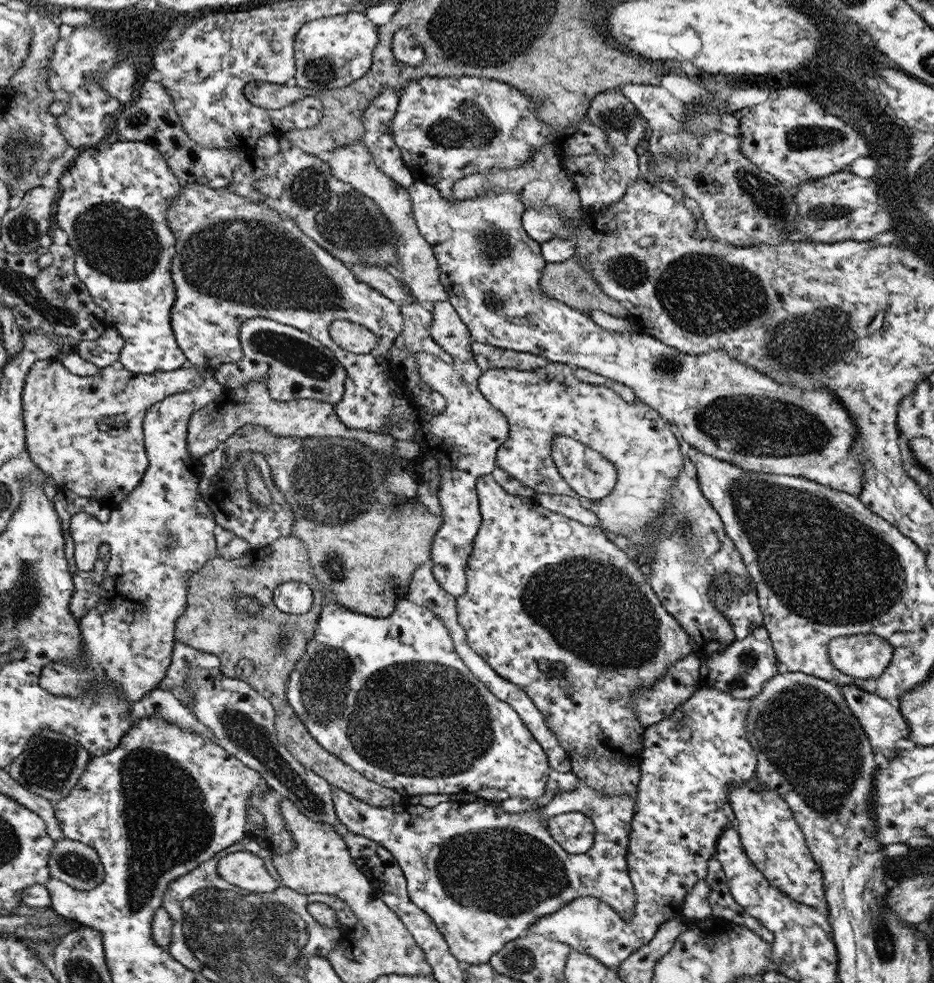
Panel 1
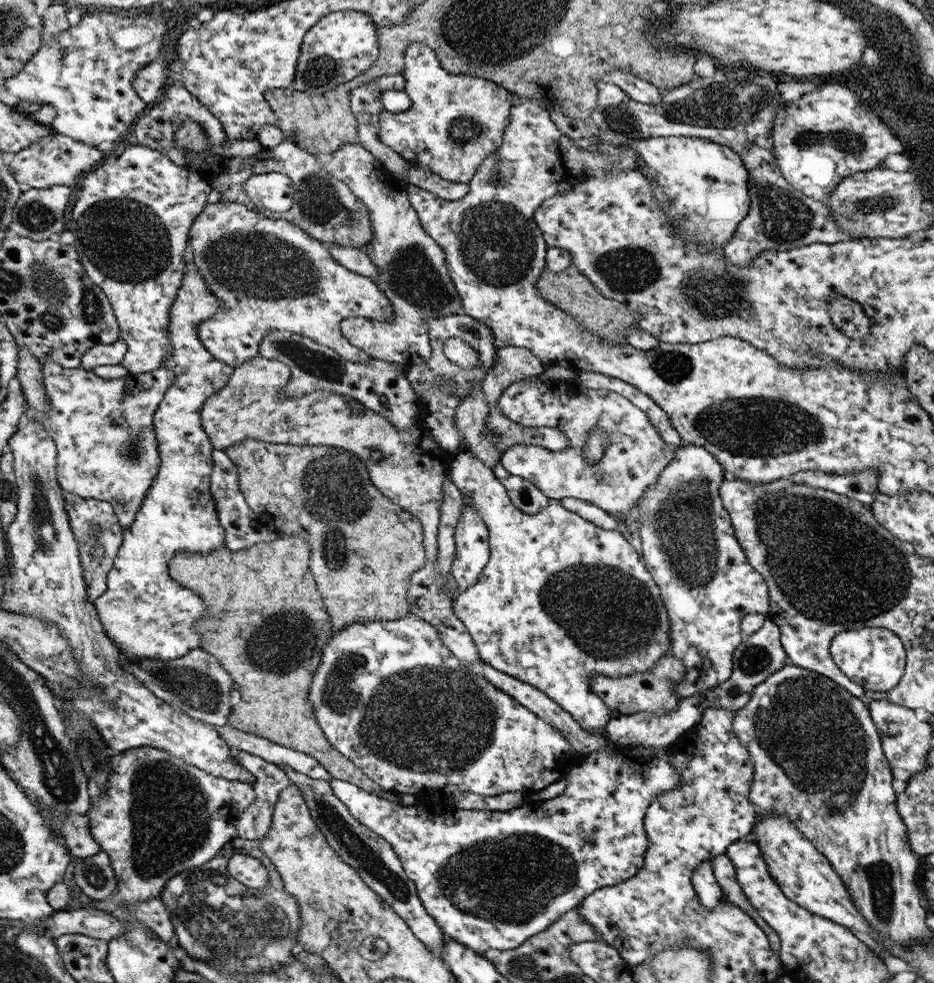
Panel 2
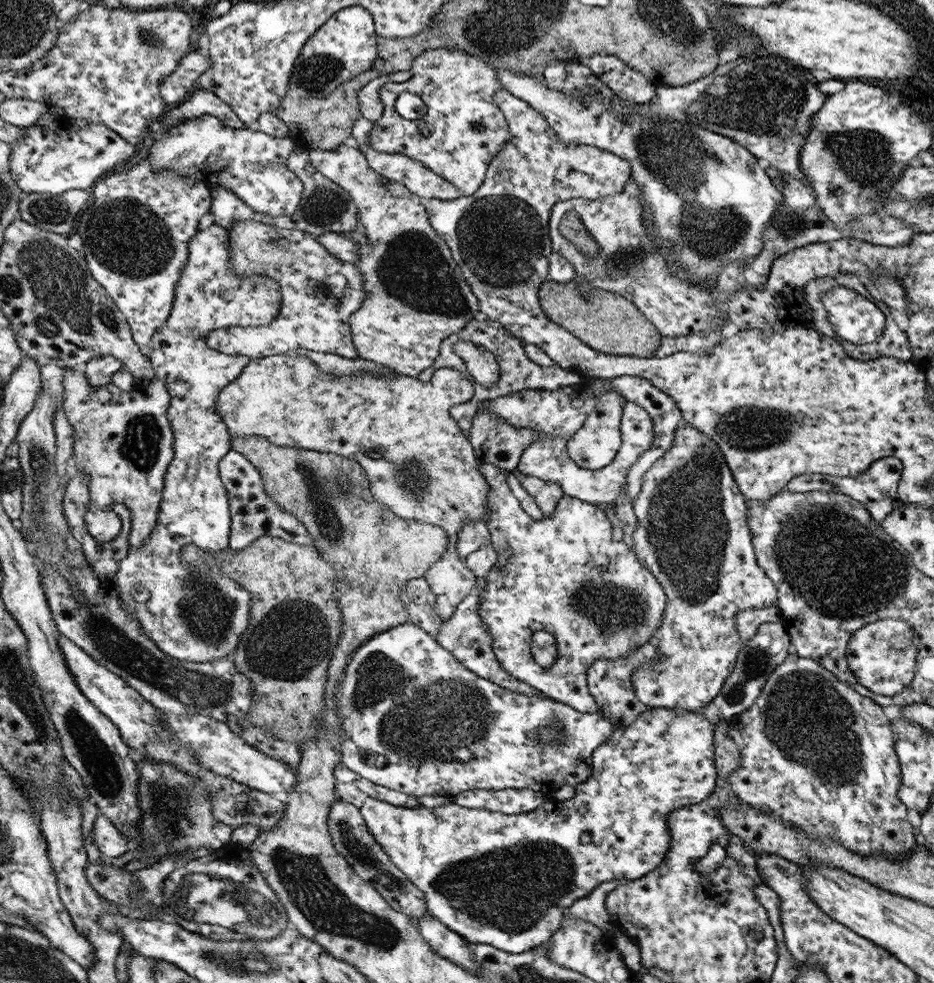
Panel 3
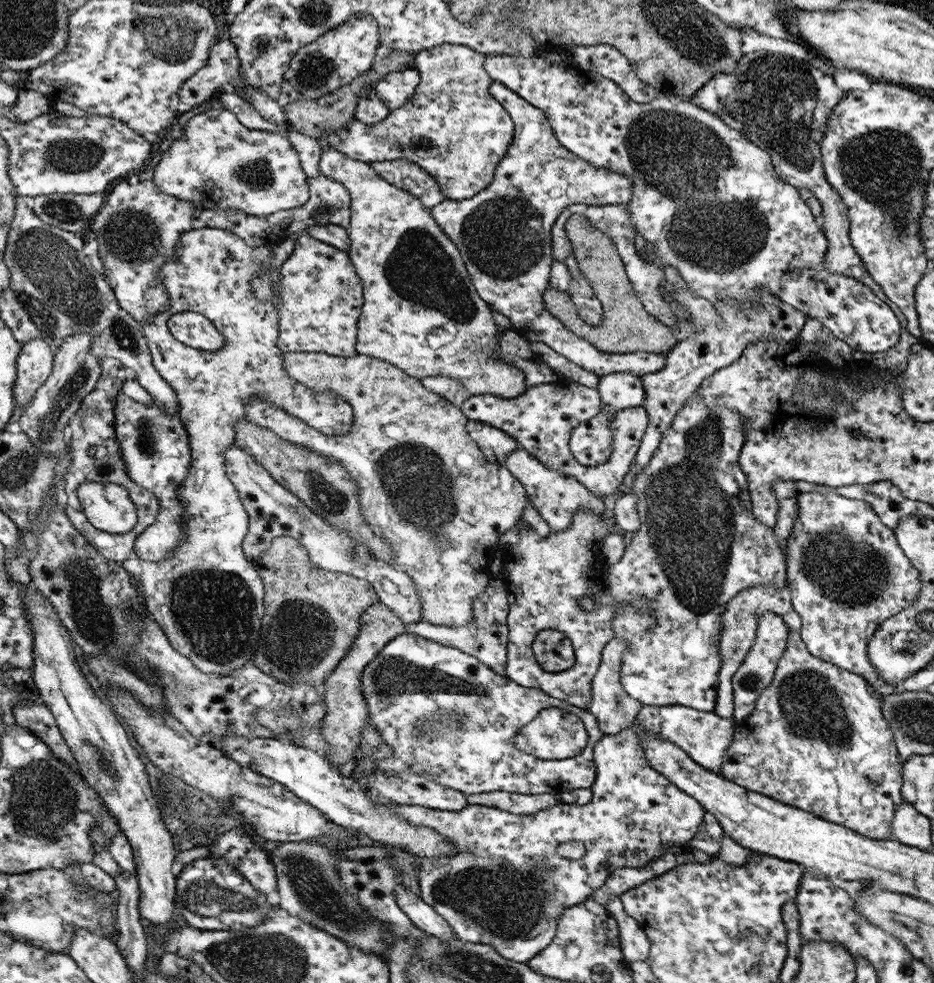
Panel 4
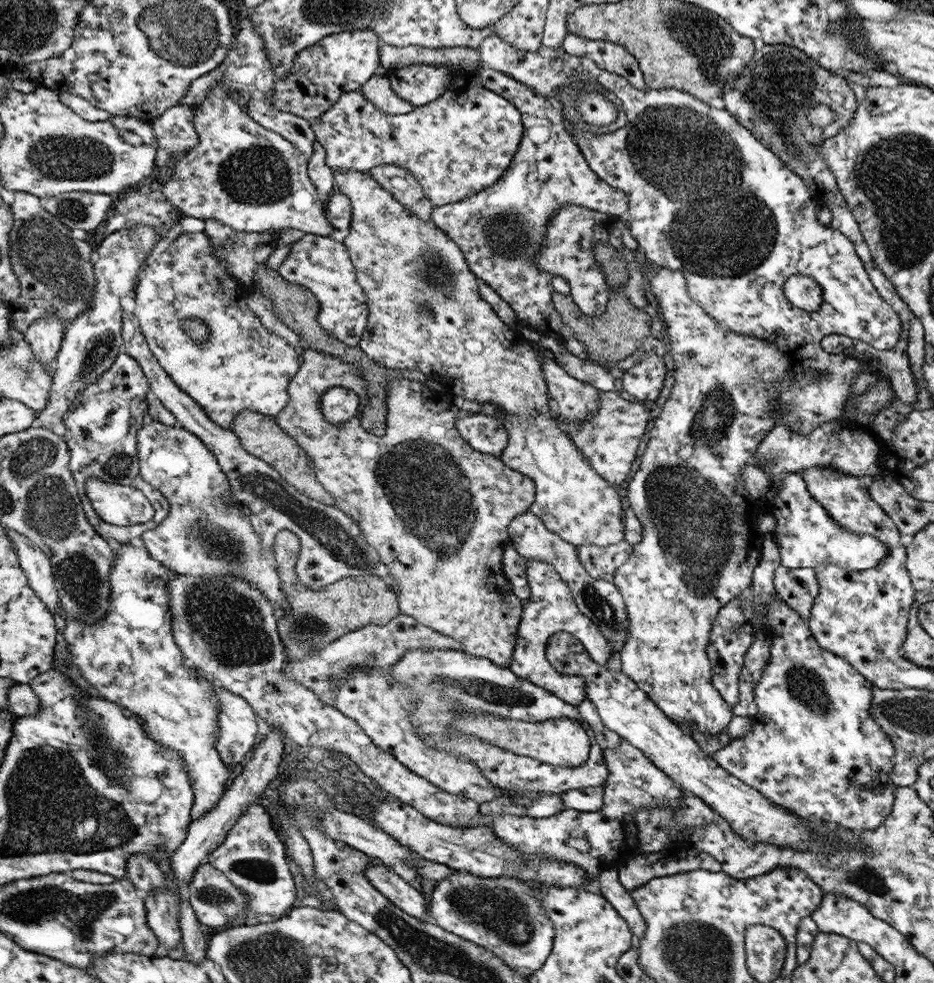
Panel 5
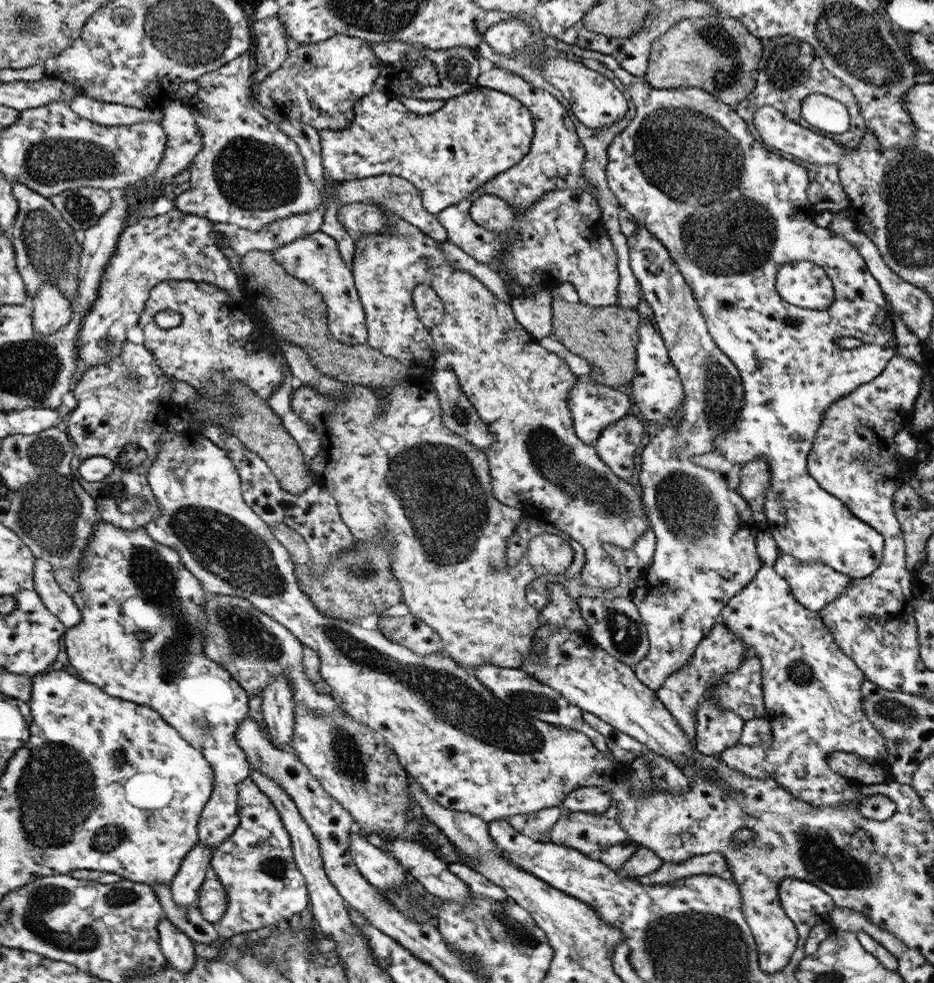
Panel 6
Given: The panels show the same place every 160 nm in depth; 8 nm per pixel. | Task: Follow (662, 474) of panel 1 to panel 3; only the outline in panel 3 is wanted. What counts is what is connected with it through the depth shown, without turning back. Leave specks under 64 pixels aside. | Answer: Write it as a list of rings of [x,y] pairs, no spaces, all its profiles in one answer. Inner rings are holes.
[[[577,383],[558,390],[537,389],[512,392],[508,396],[486,400],[481,407],[496,413],[512,426],[528,427],[545,434],[540,441],[529,444],[525,452],[521,454],[517,469],[521,470],[522,474],[534,475],[536,478],[549,482],[560,482],[564,487],[565,496],[582,499],[582,502],[594,505],[614,504],[626,486],[626,474],[629,474],[629,470],[653,444],[653,419],[649,411],[644,410],[635,402],[626,401],[620,425],[619,451],[607,467],[588,470],[586,467],[578,466],[570,458],[568,444],[577,430],[588,420],[589,414],[596,408],[598,401],[599,398],[591,388]]]

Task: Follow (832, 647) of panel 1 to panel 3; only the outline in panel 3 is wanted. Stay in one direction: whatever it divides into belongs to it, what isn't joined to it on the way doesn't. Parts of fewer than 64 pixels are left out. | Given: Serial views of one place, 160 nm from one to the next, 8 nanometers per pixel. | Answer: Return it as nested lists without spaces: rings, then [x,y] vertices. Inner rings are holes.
[[[882,619],[853,634],[847,646],[847,662],[864,688],[874,694],[895,696],[902,692],[916,674],[917,636],[905,620]]]

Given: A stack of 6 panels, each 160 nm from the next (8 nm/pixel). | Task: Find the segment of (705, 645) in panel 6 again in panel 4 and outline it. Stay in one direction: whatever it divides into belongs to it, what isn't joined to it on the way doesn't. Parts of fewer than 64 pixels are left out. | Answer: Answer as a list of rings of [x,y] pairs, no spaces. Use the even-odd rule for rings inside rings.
[[[785,582],[785,586],[777,588],[773,584],[769,586],[756,586],[753,589],[743,590],[736,597],[729,601],[728,608],[725,609],[724,625],[721,632],[721,672],[720,672],[720,689],[717,693],[716,709],[714,714],[721,715],[722,718],[733,718],[734,710],[734,691],[732,677],[746,658],[748,651],[752,648],[757,635],[757,620],[767,611],[777,612],[778,616],[789,626],[789,630],[800,632],[802,621],[800,616],[792,608],[790,602],[789,586]]]

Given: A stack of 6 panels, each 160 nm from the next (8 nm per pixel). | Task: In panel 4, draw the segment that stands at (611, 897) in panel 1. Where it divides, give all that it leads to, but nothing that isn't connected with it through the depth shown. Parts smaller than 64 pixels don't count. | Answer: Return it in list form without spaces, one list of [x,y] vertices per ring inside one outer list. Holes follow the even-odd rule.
[[[643,705],[629,728],[618,734],[606,734],[595,745],[593,756],[597,775],[590,789],[594,798],[586,806],[562,803],[526,816],[478,804],[466,806],[458,812],[422,806],[396,806],[395,812],[410,824],[433,827],[449,838],[449,842],[457,843],[457,853],[453,857],[414,856],[418,864],[421,899],[446,920],[458,940],[493,946],[510,961],[526,963],[532,960],[553,941],[558,921],[567,908],[588,899],[616,870],[650,865],[654,858],[660,858],[674,846],[688,843],[700,829],[705,808],[649,763],[638,729],[678,744],[694,762],[718,775],[725,763],[725,754],[739,736],[735,731],[736,725],[734,718],[722,718],[713,712],[687,706]],[[574,842],[584,846],[584,856],[576,860],[562,856],[558,848]]]

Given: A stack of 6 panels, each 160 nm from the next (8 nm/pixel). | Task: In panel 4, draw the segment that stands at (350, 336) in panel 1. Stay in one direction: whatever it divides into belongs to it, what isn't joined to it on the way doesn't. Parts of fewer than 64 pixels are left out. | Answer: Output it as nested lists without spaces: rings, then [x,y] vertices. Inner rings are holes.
[[[324,145],[321,150],[318,161],[319,172],[326,175],[328,178],[334,179],[336,182],[342,183],[349,194],[352,196],[352,221],[350,226],[347,226],[350,239],[350,250],[347,254],[353,262],[353,266],[357,269],[357,274],[364,284],[364,309],[358,324],[357,333],[357,354],[366,355],[372,358],[379,358],[387,363],[393,364],[405,371],[406,374],[417,378],[426,378],[433,376],[447,376],[452,380],[458,380],[460,386],[470,394],[470,396],[478,395],[497,395],[498,398],[520,398],[526,394],[530,388],[529,382],[525,378],[525,373],[520,367],[510,366],[509,362],[503,362],[501,358],[497,358],[497,342],[499,330],[502,329],[500,324],[493,318],[493,310],[489,303],[485,301],[476,288],[473,286],[472,276],[468,275],[465,266],[464,256],[461,251],[458,251],[457,244],[445,234],[432,215],[429,207],[417,197],[417,195],[410,194],[409,191],[402,190],[384,178],[380,177],[376,171],[367,162],[357,161],[348,158],[342,151],[336,150],[330,146]]]

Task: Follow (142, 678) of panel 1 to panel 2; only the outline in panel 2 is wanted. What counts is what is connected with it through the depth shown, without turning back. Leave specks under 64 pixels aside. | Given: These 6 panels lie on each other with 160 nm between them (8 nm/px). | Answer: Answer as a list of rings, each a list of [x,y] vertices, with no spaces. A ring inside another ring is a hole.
[[[188,266],[185,282],[174,301],[173,314],[170,316],[171,353],[169,360],[162,366],[177,374],[174,385],[168,388],[166,395],[159,402],[153,414],[153,426],[158,441],[158,452],[161,465],[159,473],[150,485],[144,504],[130,528],[124,528],[121,548],[118,549],[112,570],[106,579],[106,590],[93,603],[97,607],[99,618],[105,627],[109,639],[119,648],[119,654],[129,658],[151,658],[151,660],[176,660],[188,654],[193,648],[198,648],[202,642],[202,633],[198,631],[198,624],[202,617],[212,613],[208,605],[201,598],[201,594],[190,590],[184,583],[172,577],[169,561],[178,553],[194,552],[207,554],[220,549],[225,544],[225,528],[221,526],[217,503],[213,498],[210,485],[213,472],[213,443],[202,425],[201,409],[210,397],[214,397],[220,390],[225,389],[235,368],[228,366],[220,359],[209,353],[208,347],[201,342],[197,330],[202,322],[214,318],[218,312],[226,310],[224,302],[214,295],[213,290],[202,279],[198,268]]]

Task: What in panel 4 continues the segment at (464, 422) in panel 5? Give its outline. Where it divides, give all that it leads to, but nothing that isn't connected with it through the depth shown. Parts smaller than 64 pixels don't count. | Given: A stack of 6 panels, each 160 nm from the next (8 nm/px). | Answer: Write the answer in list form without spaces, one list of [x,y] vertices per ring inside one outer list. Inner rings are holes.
[[[469,422],[467,429],[490,462],[504,465],[506,457],[520,448],[513,435],[498,427],[490,426],[490,423]]]

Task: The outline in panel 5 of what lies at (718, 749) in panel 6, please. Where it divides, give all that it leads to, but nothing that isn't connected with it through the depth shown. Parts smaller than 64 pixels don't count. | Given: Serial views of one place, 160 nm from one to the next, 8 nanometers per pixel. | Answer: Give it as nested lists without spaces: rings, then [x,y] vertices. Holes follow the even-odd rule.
[[[636,251],[638,266],[646,275],[648,285],[647,291],[658,301],[660,312],[664,316],[664,323],[667,324],[667,333],[672,340],[672,356],[676,363],[676,370],[673,376],[676,379],[670,398],[664,404],[660,416],[654,423],[650,433],[650,439],[644,448],[644,454],[640,460],[638,471],[629,482],[628,502],[631,509],[635,512],[638,520],[642,522],[642,534],[639,543],[633,544],[632,552],[629,554],[627,561],[616,569],[614,573],[614,582],[619,594],[624,599],[625,611],[629,627],[627,628],[627,639],[621,648],[621,670],[628,674],[642,690],[648,691],[649,698],[652,698],[658,707],[665,711],[670,719],[678,722],[678,725],[691,727],[690,731],[702,731],[710,736],[720,736],[722,731],[726,730],[729,722],[733,717],[733,707],[726,702],[721,696],[720,691],[713,685],[713,665],[708,655],[709,642],[712,640],[712,630],[716,624],[717,614],[730,601],[736,599],[743,590],[752,585],[754,572],[757,564],[761,561],[761,552],[764,545],[762,531],[758,529],[760,514],[766,507],[759,499],[754,498],[745,487],[743,473],[747,462],[752,461],[753,456],[757,453],[757,447],[768,436],[769,432],[775,427],[776,422],[773,416],[773,408],[777,406],[778,391],[780,383],[785,378],[789,370],[790,362],[784,352],[778,350],[776,346],[769,344],[764,340],[746,335],[730,336],[729,333],[722,330],[708,312],[702,310],[701,306],[694,302],[688,290],[688,280],[678,271],[662,269],[649,260],[645,251]]]

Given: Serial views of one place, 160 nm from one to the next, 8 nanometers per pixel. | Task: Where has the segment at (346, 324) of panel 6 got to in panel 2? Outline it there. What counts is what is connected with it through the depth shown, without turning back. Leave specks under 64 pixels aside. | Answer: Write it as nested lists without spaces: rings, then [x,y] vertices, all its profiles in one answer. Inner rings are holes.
[[[218,201],[206,205],[205,209],[202,209],[201,214],[192,224],[190,249],[191,251],[188,251],[188,265],[191,265],[192,268],[198,268],[198,272],[201,272],[202,274],[202,279],[206,280],[206,284],[209,284],[209,288],[213,290],[214,295],[216,295],[217,298],[220,298],[221,302],[224,302],[224,305],[226,306],[226,310],[218,312],[214,318],[202,322],[197,333],[200,334],[201,342],[208,347],[209,353],[213,354],[214,358],[225,362],[228,366],[236,368],[249,359],[258,357],[260,354],[261,342],[264,341],[264,338],[268,333],[274,331],[288,331],[311,338],[314,342],[337,351],[337,353],[341,355],[341,358],[348,359],[350,362],[368,362],[371,357],[367,355],[365,351],[360,350],[357,346],[354,346],[353,343],[349,342],[349,339],[345,337],[341,330],[341,323],[351,317],[363,317],[378,322],[388,321],[388,319],[394,318],[393,303],[372,279],[364,277],[358,274],[358,272],[354,272],[349,268],[342,266],[342,264],[338,263],[338,260],[330,255],[330,251],[325,244],[321,243],[318,239],[315,239],[313,235],[310,235],[307,231],[302,230],[297,224],[282,219],[264,217],[262,213],[256,213],[253,210],[249,210],[245,204]]]

